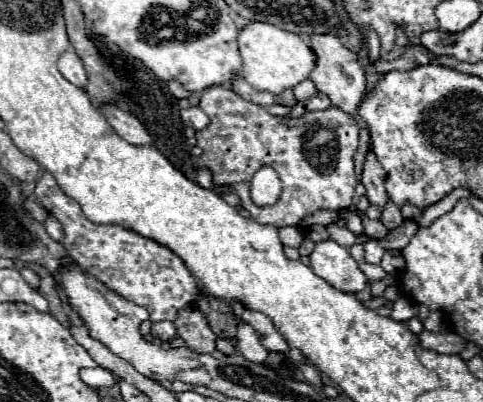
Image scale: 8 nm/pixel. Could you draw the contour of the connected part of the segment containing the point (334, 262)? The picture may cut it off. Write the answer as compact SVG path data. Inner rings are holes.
M335 240L317 242L309 258L313 272L341 292L357 294L367 286L367 278L357 262L349 256L347 248L339 246Z

